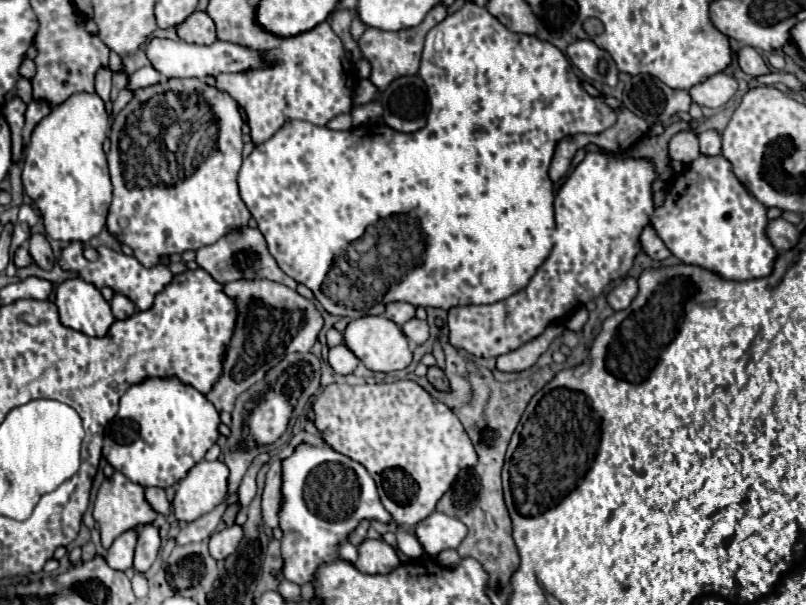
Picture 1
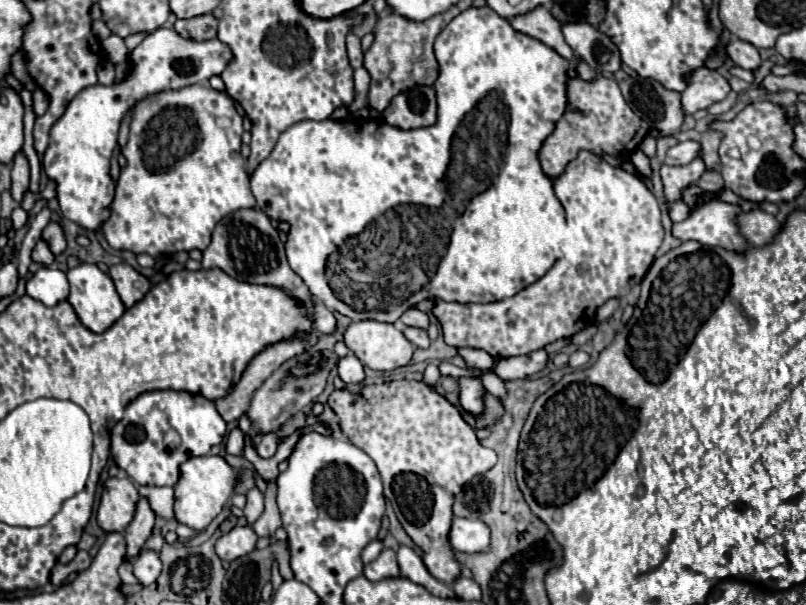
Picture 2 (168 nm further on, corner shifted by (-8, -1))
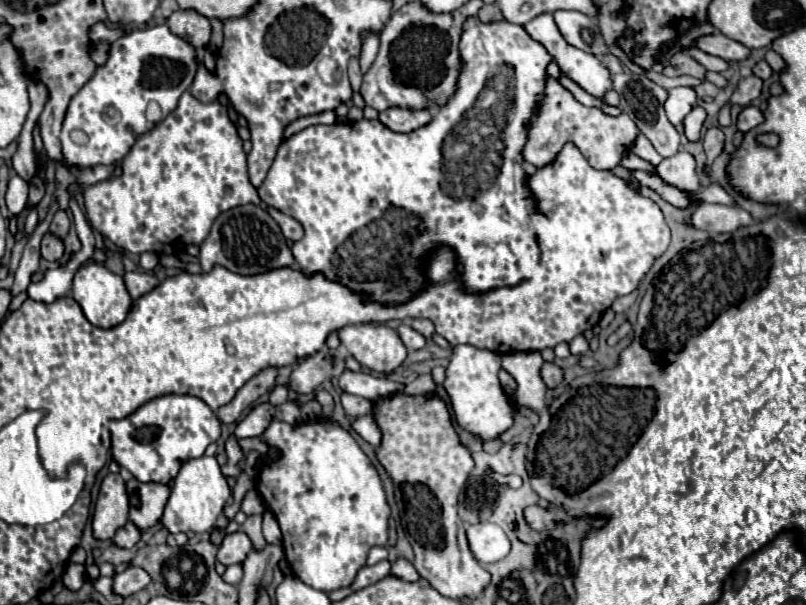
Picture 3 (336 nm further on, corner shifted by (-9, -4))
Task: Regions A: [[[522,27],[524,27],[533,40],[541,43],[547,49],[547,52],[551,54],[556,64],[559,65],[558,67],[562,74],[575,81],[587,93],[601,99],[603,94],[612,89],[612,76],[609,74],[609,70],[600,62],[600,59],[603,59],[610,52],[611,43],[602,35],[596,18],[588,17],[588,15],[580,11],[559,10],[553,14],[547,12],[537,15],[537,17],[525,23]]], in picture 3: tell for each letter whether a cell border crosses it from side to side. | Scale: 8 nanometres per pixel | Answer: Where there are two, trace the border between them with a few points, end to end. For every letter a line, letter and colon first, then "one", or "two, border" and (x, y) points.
A: two, border (553, 14), (554, 22), (560, 34), (573, 46), (594, 54), (599, 60)

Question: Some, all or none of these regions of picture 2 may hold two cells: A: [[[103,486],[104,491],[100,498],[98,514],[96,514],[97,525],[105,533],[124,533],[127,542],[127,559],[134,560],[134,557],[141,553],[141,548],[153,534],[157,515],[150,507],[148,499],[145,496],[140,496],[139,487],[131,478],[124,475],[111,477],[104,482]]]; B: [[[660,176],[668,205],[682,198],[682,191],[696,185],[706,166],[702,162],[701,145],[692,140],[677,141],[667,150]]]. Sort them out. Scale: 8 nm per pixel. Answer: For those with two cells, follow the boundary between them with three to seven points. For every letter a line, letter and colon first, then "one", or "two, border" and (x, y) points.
A: two, border (141, 496), (135, 504), (135, 511), (131, 520), (125, 526), (124, 532)
B: two, border (700, 154), (683, 165), (669, 165), (665, 163)

